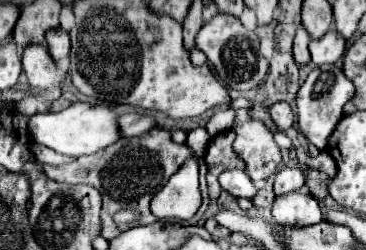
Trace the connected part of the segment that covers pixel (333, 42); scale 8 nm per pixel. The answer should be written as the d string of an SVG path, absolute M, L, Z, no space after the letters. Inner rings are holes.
M329 30L323 38L311 40L311 44L309 44L311 60L315 66L335 64L343 56L345 46L347 46L347 40L337 30Z

